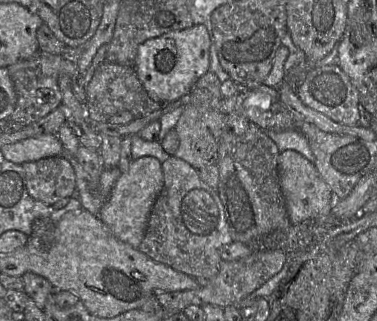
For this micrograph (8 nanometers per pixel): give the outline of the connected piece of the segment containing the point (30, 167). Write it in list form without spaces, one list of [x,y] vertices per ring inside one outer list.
[[[63,156],[42,158],[22,164],[28,193],[32,198],[53,206],[75,193],[76,175],[71,163]]]

